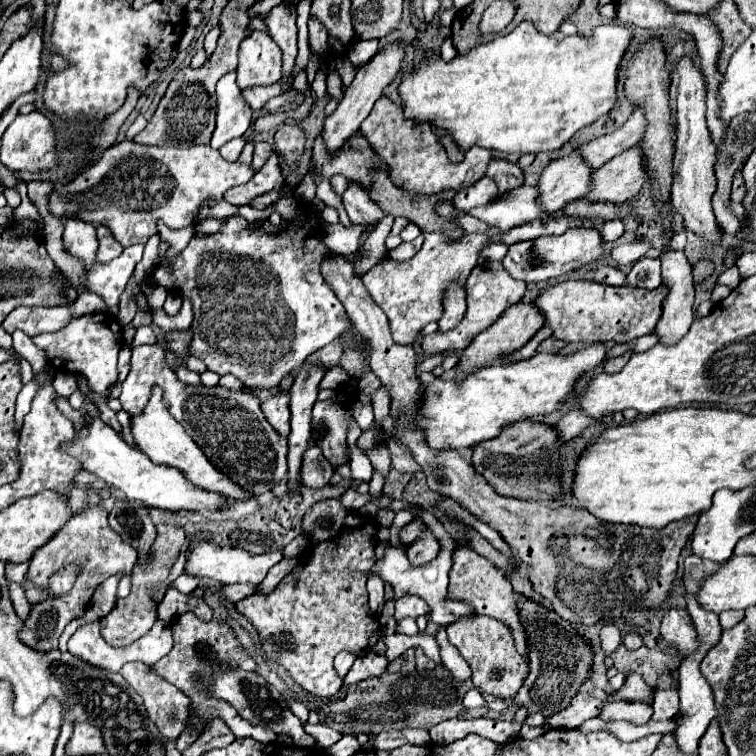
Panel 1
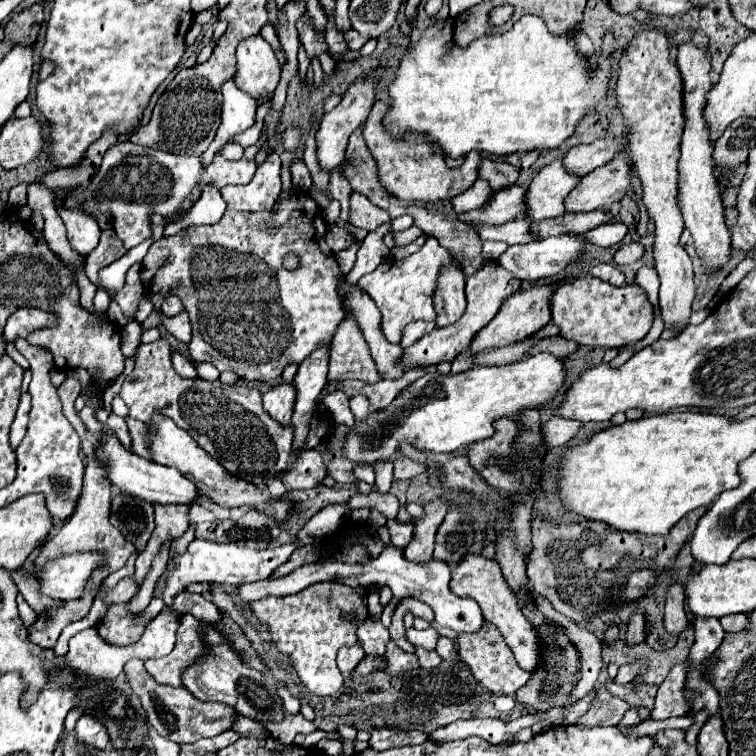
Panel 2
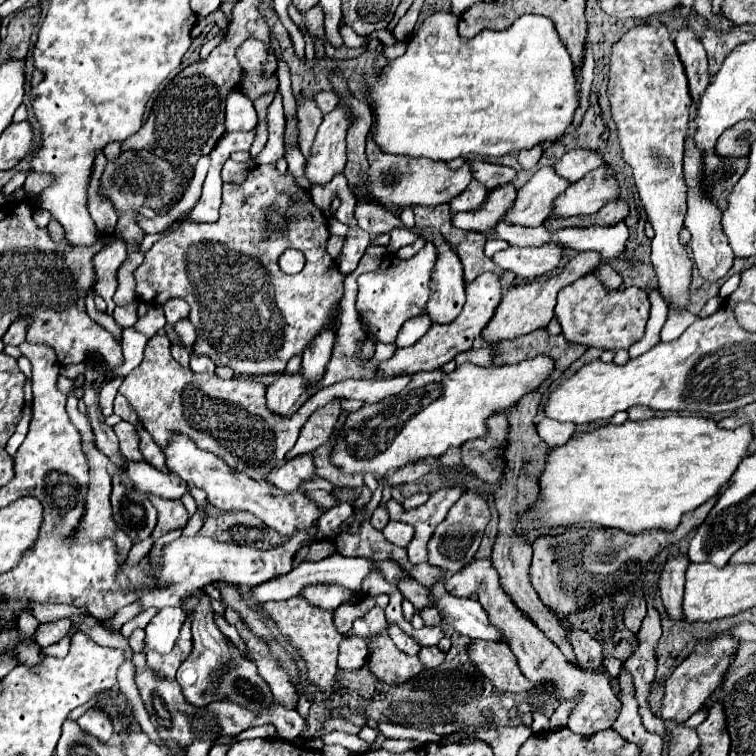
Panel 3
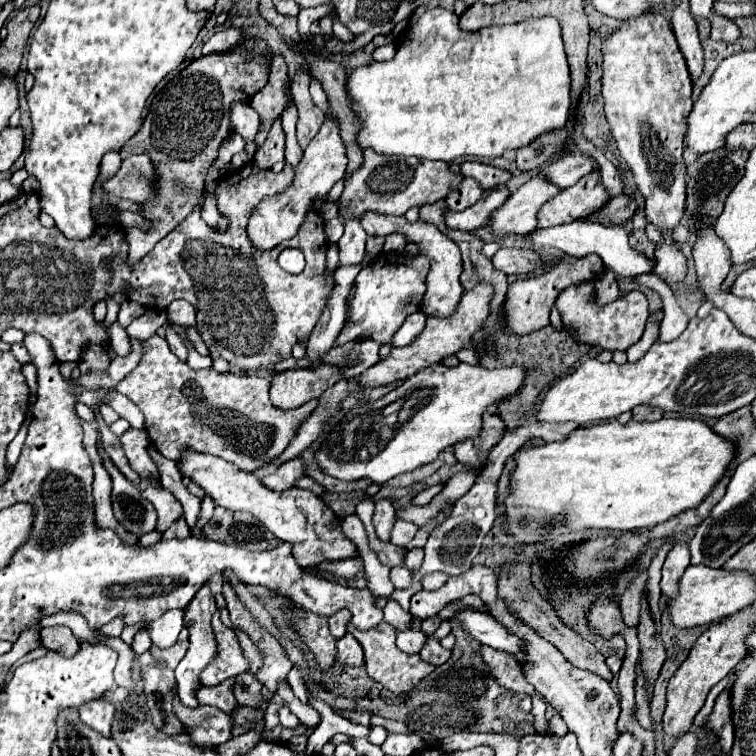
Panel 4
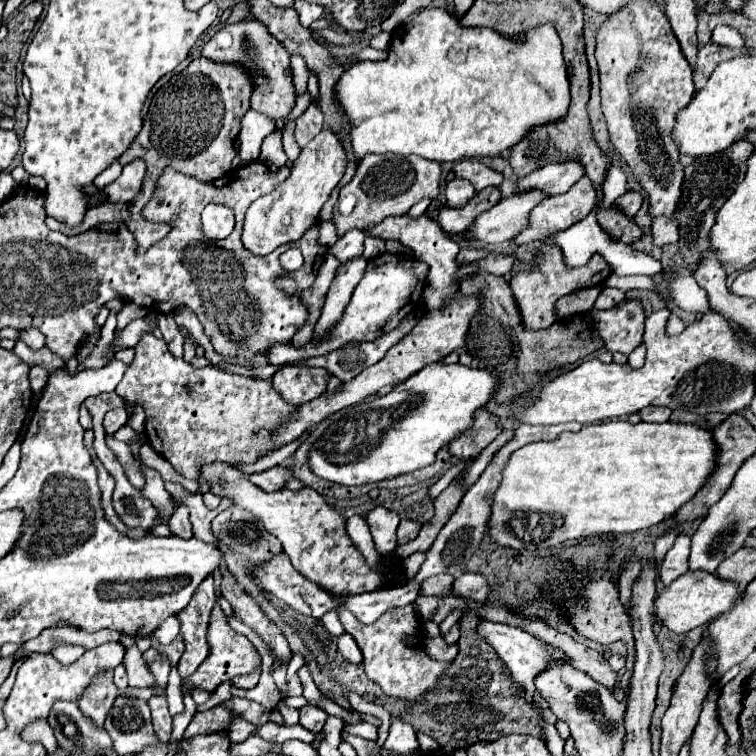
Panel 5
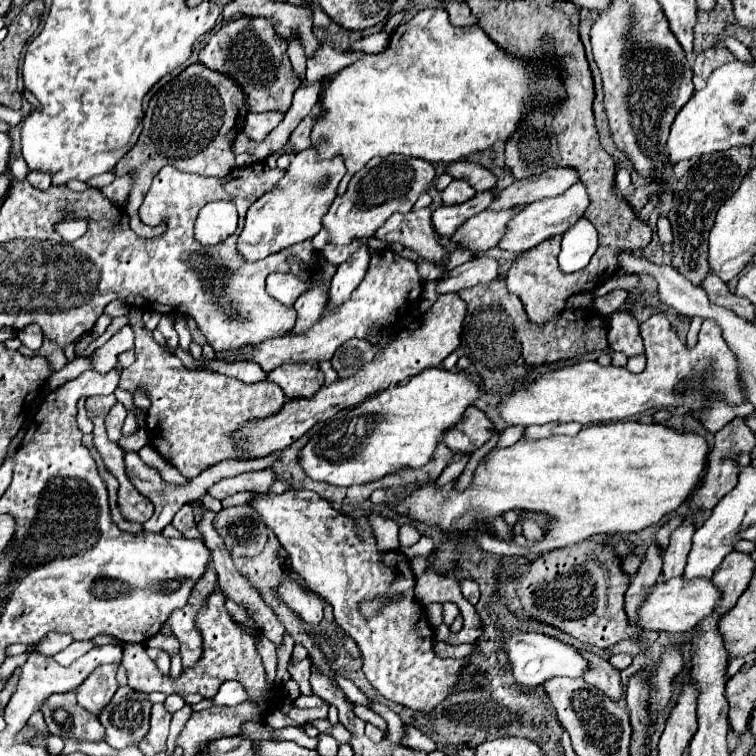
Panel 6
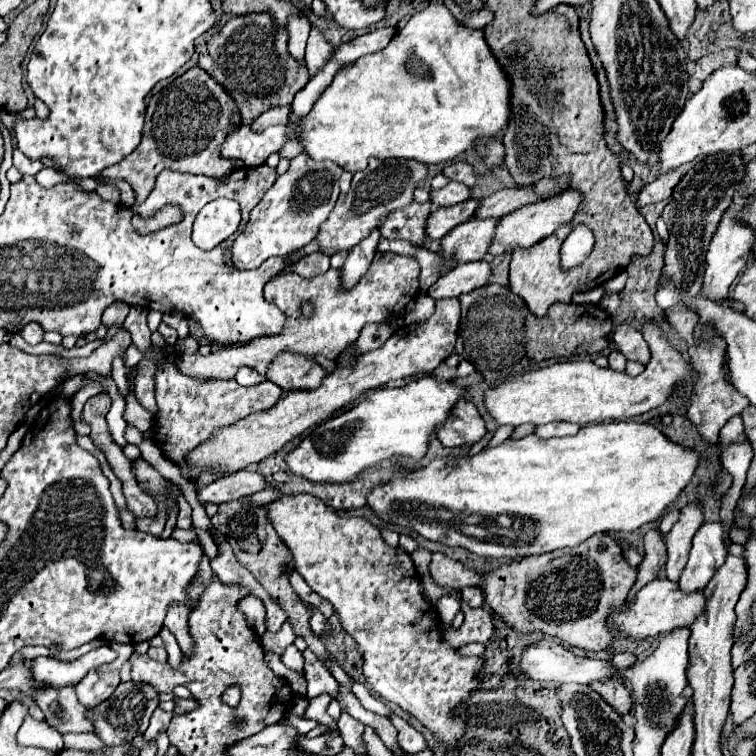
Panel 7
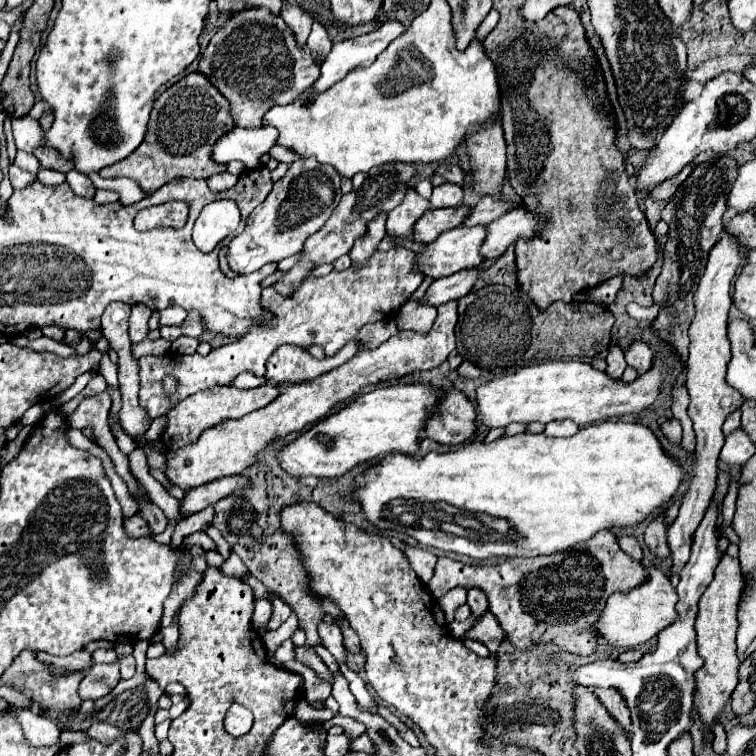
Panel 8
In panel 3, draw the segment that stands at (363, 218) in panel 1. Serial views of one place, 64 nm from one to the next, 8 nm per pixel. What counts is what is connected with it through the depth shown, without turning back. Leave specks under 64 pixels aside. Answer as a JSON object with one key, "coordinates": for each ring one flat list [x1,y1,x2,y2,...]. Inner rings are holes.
{"coordinates":[[358,200,356,202,356,210,354,210,356,222,362,230,366,230,370,236,380,236,384,232,390,232,394,228,400,228,400,218,396,218,394,214,390,214,388,210,370,204,366,200]]}

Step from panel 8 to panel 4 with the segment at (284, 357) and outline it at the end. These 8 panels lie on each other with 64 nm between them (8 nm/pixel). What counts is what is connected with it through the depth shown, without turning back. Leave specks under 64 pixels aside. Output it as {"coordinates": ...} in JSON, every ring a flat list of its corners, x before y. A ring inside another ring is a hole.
{"coordinates":[[326,364,322,368,298,368,284,370,274,376,270,386,270,400,276,408,292,410,306,404,312,398,318,398,324,390,332,388,338,380,342,380,340,366]]}

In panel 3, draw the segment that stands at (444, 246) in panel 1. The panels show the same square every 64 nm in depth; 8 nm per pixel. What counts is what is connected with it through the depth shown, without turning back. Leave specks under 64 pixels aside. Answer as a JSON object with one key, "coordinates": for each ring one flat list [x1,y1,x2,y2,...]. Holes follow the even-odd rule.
{"coordinates":[[426,242,426,246,408,260,400,260,394,254,386,254,378,270,366,272,358,278,356,308,362,316,364,328,372,330,374,338,386,344,394,344,406,320,426,314,426,302,430,296,430,278,436,258,438,258,436,246,432,242]]}

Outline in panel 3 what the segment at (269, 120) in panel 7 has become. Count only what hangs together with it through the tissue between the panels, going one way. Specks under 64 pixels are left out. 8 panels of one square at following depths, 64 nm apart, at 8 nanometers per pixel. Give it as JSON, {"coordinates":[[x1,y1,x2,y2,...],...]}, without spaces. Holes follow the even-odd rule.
{"coordinates":[[230,90,228,98,226,98,226,122,224,122,224,134,228,132,236,132,236,130,252,130,258,122,256,110,252,100,246,100,246,96,242,96,242,92,238,90]]}

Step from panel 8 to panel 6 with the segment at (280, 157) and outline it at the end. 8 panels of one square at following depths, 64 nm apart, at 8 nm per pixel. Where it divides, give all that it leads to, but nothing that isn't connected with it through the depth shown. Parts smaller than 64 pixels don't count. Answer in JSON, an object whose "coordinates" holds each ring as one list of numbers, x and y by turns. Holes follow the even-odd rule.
{"coordinates":[[308,114,308,116,296,126,296,130,290,134,290,142,292,142,292,146,294,146,296,152,306,150,306,148,310,146,310,132,312,132,314,124,316,124,316,116,314,116,314,114]]}

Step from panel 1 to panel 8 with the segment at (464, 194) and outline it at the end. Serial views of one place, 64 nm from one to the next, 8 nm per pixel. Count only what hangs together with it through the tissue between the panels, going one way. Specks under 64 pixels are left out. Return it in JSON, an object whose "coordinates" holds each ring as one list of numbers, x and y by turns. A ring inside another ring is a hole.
{"coordinates":[[446,182,446,184,442,184,442,186,438,186,438,188,432,190,430,204,432,204,432,208,460,206,460,204,462,204,462,198,464,198,464,190,462,190,462,186,452,184,452,182]]}

